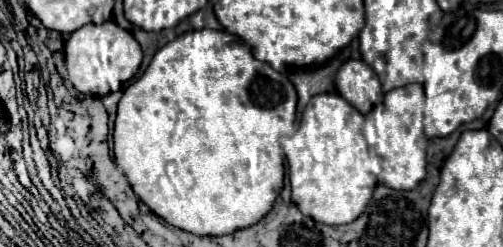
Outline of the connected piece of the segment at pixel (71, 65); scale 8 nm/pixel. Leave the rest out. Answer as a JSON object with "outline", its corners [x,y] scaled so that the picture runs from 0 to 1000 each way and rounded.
{"outline":[[[209,85],[201,101],[165,101],[149,134],[141,134],[129,166],[129,255],[137,287],[137,320],[157,377],[181,377],[193,393],[241,364],[243,340],[256,328],[280,263],[284,215],[272,158],[241,117],[225,85]]]}

